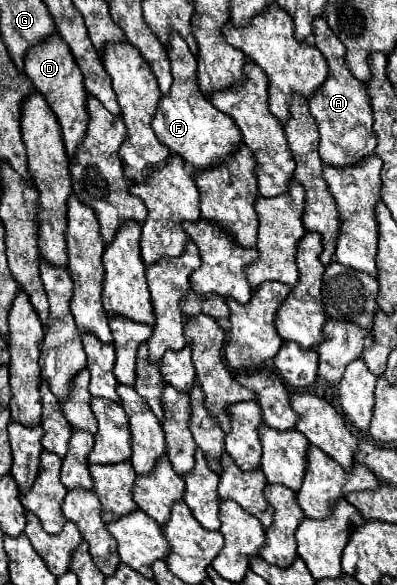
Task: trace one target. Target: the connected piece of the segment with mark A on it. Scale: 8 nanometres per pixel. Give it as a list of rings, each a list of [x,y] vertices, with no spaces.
[[[324,18],[316,20],[314,26],[314,46],[324,54],[328,62],[328,78],[318,88],[314,98],[310,100],[310,112],[318,122],[320,132],[320,156],[324,164],[334,168],[346,168],[360,164],[366,156],[374,154],[376,148],[376,134],[372,130],[374,118],[372,118],[372,106],[366,92],[364,82],[356,80],[346,64],[346,46],[338,40],[338,36],[330,30]]]

